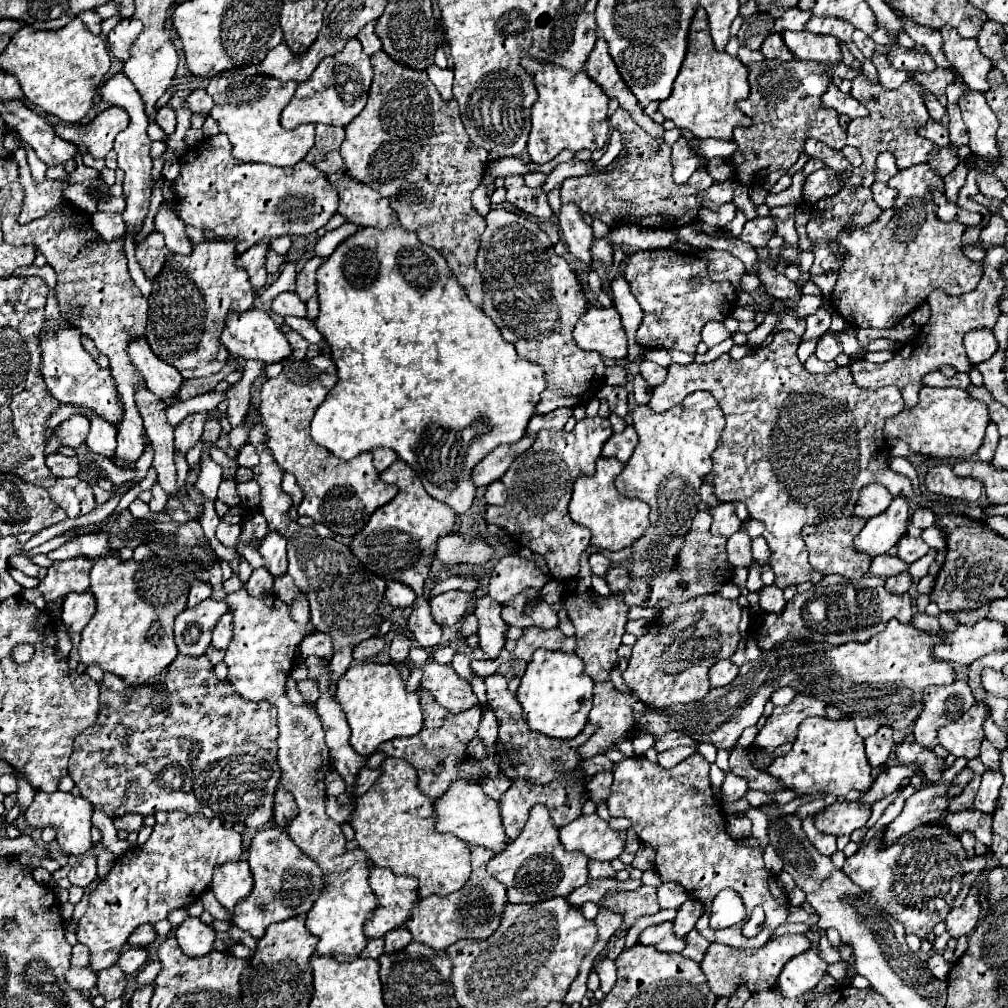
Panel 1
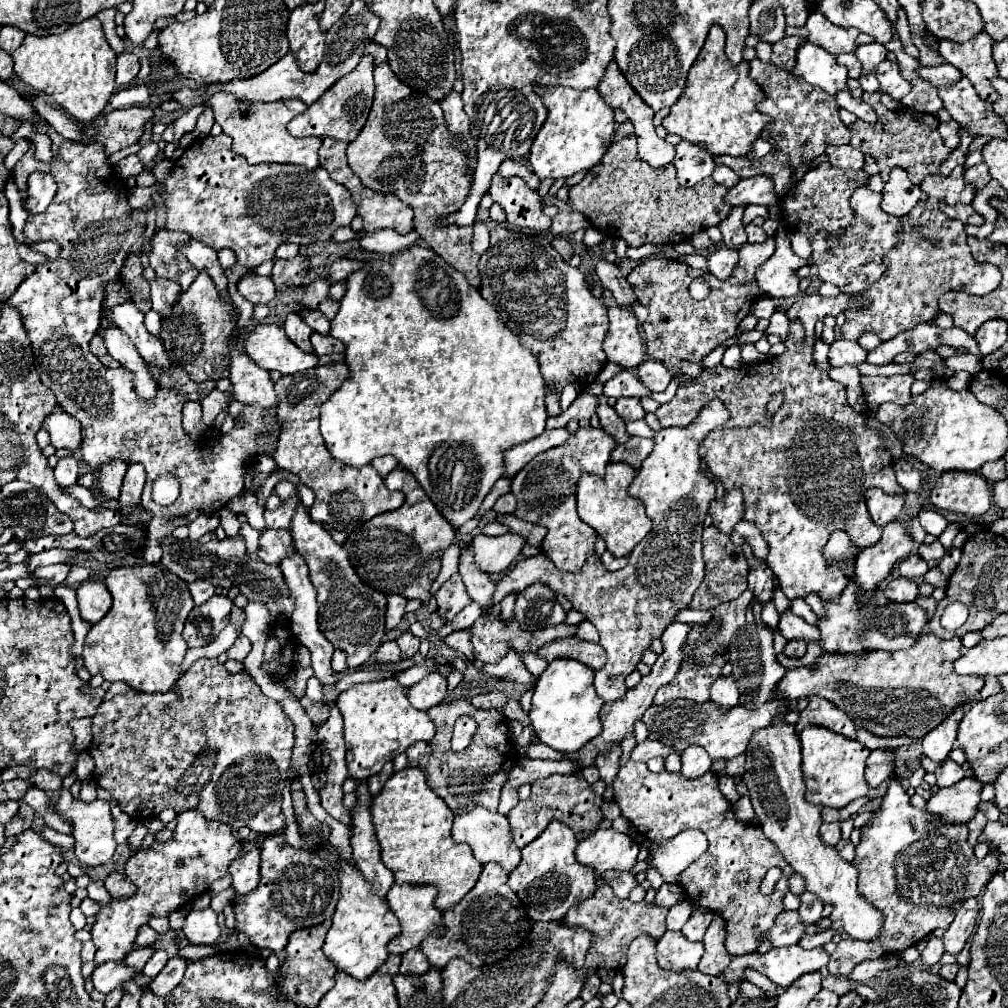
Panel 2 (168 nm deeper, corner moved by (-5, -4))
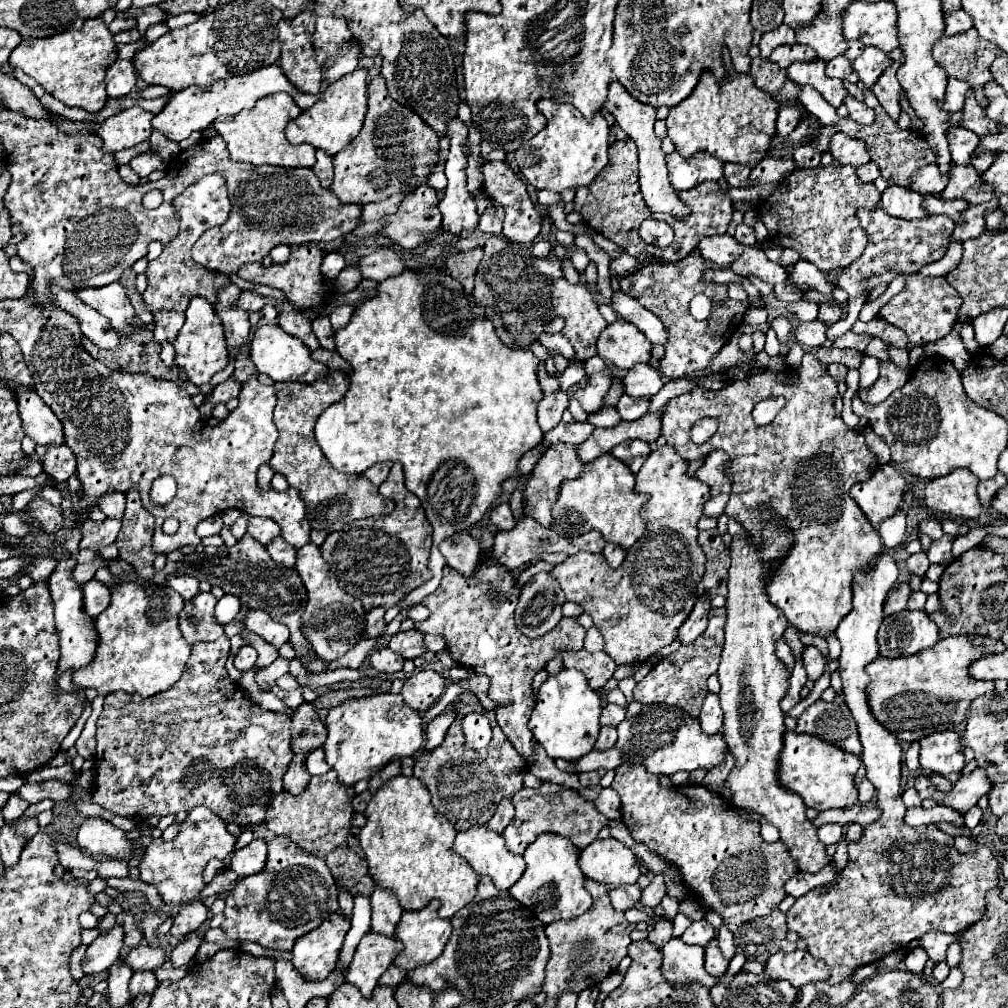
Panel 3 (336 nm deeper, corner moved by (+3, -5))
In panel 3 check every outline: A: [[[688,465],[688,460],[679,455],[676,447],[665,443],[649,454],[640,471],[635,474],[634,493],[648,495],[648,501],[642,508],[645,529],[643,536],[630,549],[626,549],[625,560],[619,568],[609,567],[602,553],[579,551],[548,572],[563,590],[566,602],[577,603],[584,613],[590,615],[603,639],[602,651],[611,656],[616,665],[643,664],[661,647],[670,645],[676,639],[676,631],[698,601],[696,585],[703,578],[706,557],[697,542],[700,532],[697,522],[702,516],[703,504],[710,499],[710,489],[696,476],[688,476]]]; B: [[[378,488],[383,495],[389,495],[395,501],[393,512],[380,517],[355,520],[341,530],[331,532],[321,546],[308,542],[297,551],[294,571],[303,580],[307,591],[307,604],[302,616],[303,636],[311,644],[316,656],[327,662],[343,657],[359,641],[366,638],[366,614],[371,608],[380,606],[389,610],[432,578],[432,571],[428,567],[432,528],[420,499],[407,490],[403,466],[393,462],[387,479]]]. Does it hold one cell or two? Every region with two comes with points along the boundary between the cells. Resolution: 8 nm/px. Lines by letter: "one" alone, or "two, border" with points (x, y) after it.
A: one
B: two, border (320, 546), (326, 565), (337, 578), (338, 584), (349, 594), (356, 597), (368, 611)

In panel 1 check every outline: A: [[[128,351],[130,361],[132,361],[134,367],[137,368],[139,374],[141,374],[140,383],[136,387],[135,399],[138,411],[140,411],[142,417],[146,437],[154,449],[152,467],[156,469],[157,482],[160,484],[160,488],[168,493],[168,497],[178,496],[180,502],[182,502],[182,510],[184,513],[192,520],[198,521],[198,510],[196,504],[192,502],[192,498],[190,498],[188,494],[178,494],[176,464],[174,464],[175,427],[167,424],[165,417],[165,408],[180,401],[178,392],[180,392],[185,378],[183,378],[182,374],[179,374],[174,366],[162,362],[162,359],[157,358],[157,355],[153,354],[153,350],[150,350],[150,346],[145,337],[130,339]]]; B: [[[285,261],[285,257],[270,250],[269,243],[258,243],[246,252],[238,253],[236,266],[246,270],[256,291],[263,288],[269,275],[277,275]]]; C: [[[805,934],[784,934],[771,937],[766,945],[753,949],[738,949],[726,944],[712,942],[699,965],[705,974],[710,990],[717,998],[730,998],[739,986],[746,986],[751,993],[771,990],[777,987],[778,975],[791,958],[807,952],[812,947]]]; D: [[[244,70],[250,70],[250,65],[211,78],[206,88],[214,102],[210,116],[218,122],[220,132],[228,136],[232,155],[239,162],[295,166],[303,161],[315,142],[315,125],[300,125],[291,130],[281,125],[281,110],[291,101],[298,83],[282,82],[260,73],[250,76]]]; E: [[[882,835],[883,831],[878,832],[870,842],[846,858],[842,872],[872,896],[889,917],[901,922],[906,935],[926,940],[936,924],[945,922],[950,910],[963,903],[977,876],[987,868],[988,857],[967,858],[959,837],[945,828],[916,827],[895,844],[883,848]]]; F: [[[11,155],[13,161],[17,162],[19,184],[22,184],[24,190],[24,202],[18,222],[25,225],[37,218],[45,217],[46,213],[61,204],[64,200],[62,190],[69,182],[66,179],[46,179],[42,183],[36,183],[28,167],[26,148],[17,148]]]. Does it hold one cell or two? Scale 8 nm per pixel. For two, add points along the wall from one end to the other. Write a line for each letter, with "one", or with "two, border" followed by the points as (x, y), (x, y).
A: two, border (141, 379), (146, 387), (166, 406)
B: two, border (270, 250), (265, 256), (264, 262), (268, 275)
C: one
D: one
E: one
F: one

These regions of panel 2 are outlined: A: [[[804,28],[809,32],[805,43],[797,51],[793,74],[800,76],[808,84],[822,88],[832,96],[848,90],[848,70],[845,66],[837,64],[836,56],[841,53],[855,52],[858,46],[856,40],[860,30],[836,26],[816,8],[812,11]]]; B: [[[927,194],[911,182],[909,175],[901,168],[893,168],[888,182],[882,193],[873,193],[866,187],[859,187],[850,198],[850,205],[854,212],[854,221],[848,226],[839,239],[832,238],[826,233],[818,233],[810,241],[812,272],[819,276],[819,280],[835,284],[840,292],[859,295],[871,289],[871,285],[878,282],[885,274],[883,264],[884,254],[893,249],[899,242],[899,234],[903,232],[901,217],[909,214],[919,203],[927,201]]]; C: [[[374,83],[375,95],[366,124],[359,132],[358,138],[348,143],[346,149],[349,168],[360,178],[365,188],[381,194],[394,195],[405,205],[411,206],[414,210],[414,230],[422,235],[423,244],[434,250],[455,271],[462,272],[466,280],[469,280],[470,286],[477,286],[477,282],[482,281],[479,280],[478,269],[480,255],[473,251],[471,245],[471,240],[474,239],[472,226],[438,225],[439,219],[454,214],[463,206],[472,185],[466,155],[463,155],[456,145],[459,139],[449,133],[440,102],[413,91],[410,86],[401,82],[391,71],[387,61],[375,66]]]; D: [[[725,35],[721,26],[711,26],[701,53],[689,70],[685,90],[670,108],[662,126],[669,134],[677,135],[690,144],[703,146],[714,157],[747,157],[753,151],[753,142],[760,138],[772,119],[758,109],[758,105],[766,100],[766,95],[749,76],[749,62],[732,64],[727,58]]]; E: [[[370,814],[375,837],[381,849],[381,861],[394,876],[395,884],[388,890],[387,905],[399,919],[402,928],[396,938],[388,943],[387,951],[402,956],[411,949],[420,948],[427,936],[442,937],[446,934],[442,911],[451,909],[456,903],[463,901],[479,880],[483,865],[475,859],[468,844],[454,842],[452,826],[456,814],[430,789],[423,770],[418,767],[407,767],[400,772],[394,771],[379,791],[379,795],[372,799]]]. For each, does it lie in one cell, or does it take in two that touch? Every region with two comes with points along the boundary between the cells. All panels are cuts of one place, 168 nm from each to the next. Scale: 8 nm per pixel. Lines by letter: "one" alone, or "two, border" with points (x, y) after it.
A: two, border (806, 41), (820, 45), (835, 57)
B: two, border (882, 193), (880, 207), (886, 213), (890, 213), (899, 219)
C: one
D: one
E: two, border (395, 884), (432, 885), (437, 890), (435, 906), (442, 910)

